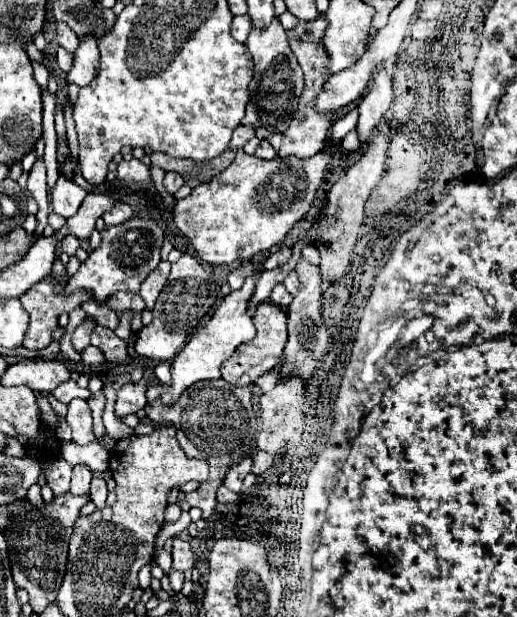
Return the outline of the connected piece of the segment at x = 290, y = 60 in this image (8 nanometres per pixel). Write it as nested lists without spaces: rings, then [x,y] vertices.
[[[275,16],[271,26],[267,26],[267,30],[251,30],[249,38],[247,38],[247,48],[253,56],[253,64],[255,64],[255,76],[251,82],[251,100],[247,104],[247,114],[241,120],[241,124],[253,124],[257,130],[257,138],[269,138],[273,134],[281,134],[293,114],[295,114],[295,106],[297,100],[301,96],[303,90],[303,72],[297,64],[295,54],[291,52],[289,44],[287,44],[287,34],[285,28],[281,26],[279,18]]]

